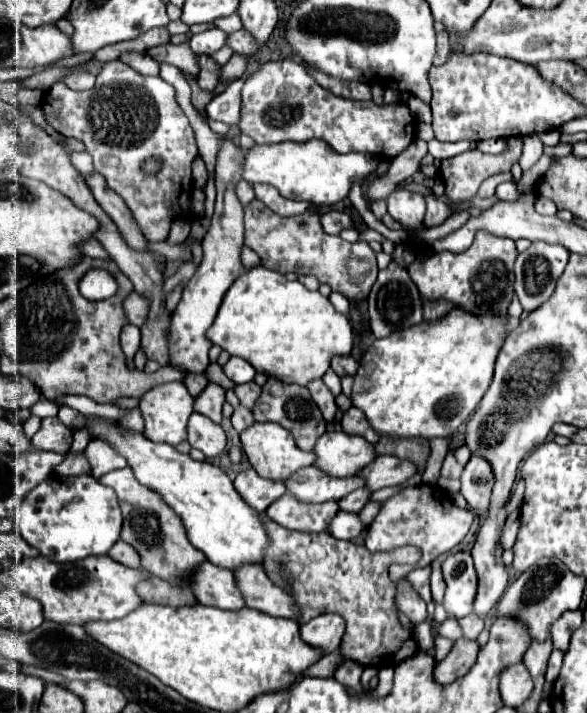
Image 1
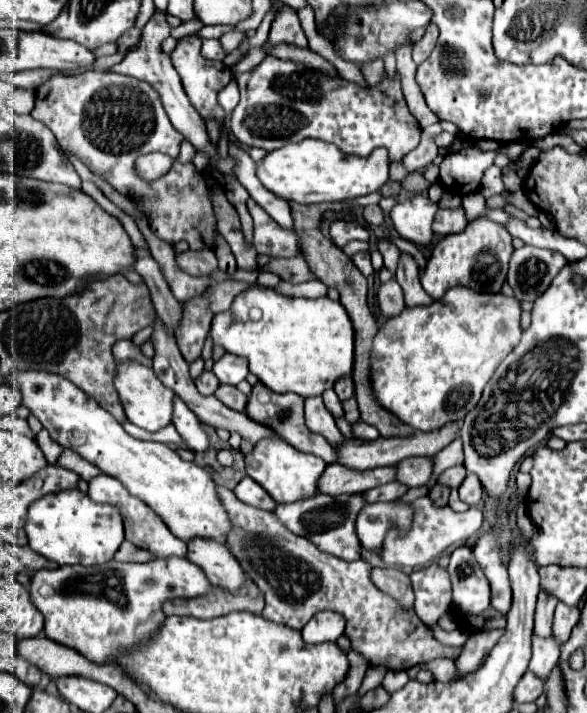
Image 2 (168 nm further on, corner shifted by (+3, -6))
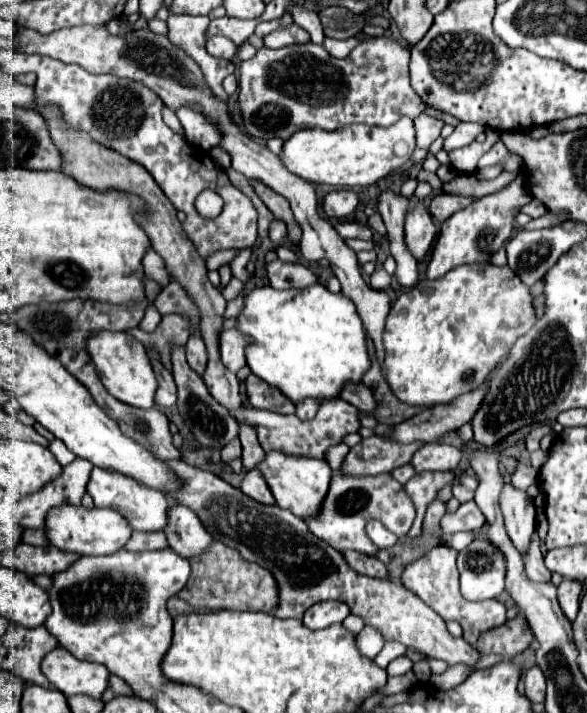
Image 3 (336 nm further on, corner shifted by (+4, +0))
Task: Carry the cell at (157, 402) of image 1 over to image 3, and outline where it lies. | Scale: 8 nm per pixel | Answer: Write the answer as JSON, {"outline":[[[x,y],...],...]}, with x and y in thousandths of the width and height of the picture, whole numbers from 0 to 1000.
{"outline":[[[179,467],[155,473],[155,481],[148,484],[155,492],[155,504],[169,520],[172,537],[182,543],[182,548],[233,574],[257,574],[264,571],[264,551],[267,551],[267,529],[257,512],[257,504],[247,492],[247,487],[216,467]]]}

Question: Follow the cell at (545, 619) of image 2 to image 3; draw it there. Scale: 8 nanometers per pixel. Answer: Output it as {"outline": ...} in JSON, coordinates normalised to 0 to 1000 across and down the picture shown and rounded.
{"outline":[[[911,748],[911,762],[905,762],[905,773],[898,776],[898,784],[894,784],[894,801],[898,801],[898,809],[905,815],[939,818],[939,801],[925,790],[925,776],[918,770],[915,748]]]}

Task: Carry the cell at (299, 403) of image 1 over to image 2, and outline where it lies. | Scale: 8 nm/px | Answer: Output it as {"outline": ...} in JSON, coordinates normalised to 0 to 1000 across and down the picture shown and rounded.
{"outline":[[[436,537],[436,540],[429,543],[429,554],[426,554],[426,560],[422,560],[419,579],[422,579],[426,588],[463,599],[484,619],[491,619],[494,624],[501,624],[508,633],[532,635],[532,638],[552,644],[559,652],[576,647],[572,630],[569,630],[552,613],[532,607],[532,604],[518,596],[518,560],[508,557],[504,551],[480,551],[480,554],[477,554],[477,551],[460,548],[460,546],[450,543],[446,537]]]}

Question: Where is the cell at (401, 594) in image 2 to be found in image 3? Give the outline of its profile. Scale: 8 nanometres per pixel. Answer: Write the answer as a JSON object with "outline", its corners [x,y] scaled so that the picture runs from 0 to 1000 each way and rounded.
{"outline":[[[588,773],[584,778],[588,778],[591,790],[605,801],[612,801],[612,804],[618,804],[625,809],[639,809],[639,812],[663,812],[663,801],[659,801],[659,795],[646,784],[618,778],[612,773]]]}

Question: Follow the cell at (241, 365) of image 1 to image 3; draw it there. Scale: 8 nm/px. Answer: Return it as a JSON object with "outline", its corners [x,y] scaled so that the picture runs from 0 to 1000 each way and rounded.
{"outline":[[[387,461],[376,467],[373,495],[376,495],[380,512],[394,523],[404,523],[411,515],[417,515],[417,487],[421,487],[421,475],[414,475],[414,470],[407,470],[407,464]]]}

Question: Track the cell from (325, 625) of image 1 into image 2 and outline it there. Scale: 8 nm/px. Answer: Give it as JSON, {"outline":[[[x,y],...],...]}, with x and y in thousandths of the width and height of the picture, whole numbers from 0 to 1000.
{"outline":[[[545,857],[521,874],[521,879],[514,882],[514,893],[521,902],[572,899],[586,888],[586,874],[589,871],[586,865],[579,865],[579,860]]]}

